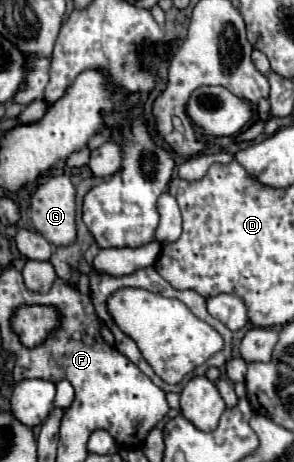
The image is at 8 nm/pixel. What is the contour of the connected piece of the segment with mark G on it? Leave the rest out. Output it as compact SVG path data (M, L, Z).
M66 174L52 176L32 196L30 220L38 234L42 234L54 246L70 246L76 240L76 188Z

